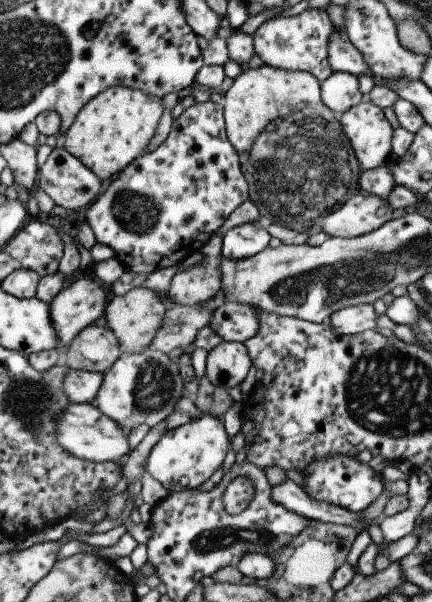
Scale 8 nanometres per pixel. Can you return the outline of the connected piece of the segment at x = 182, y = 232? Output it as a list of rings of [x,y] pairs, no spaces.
[[[209,100],[203,103],[193,102],[173,120],[164,142],[150,152],[144,153],[136,157],[132,162],[129,162],[128,166],[125,166],[118,173],[118,176],[110,182],[106,190],[83,209],[82,217],[88,226],[90,226],[95,236],[95,242],[109,246],[114,251],[114,258],[120,262],[124,270],[133,272],[134,274],[147,275],[151,272],[171,267],[172,265],[177,266],[184,258],[188,258],[190,254],[200,252],[201,248],[205,246],[206,241],[210,238],[210,235],[222,226],[222,222],[226,220],[230,212],[248,198],[247,182],[244,180],[239,168],[238,153],[230,144],[225,133],[223,106],[217,103],[213,104]]]

